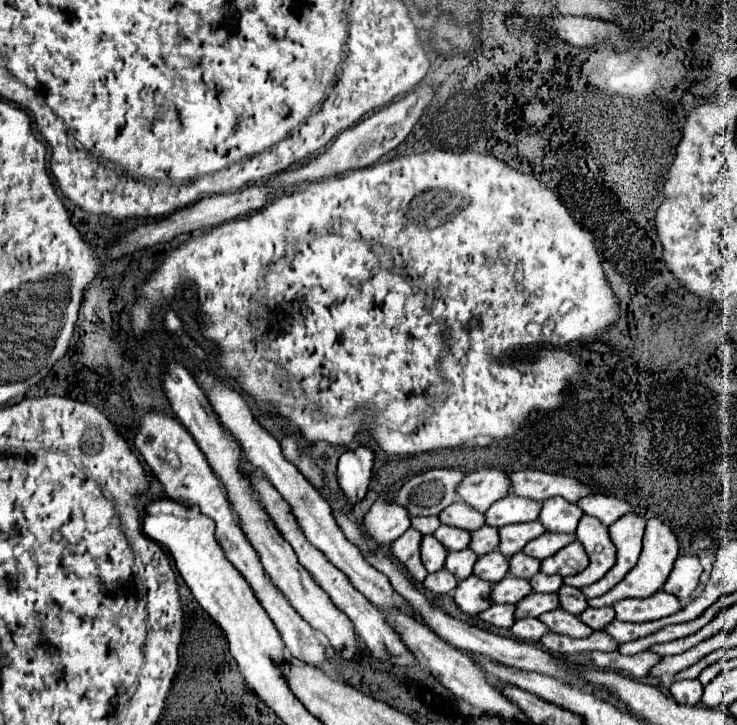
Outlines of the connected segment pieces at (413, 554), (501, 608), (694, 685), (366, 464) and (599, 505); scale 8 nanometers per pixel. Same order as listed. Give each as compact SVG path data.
M410 527L392 545L392 553L402 561L402 565L412 573L416 581L424 581L424 577L428 575L420 559L420 541L422 541L422 535Z
M490 605L490 609L486 609L484 613L480 613L478 617L484 621L484 623L490 623L490 625L496 625L496 627L504 627L504 629L510 629L514 625L514 611L516 611L516 605Z
M698 679L674 681L670 685L670 693L680 705L696 705L702 697L702 683Z
M356 447L342 453L338 461L338 483L350 503L358 503L368 489L370 475L372 475L374 451L370 447Z
M592 495L592 497L584 497L582 501L576 503L586 515L592 515L596 519L602 521L602 525L610 527L614 521L618 521L620 517L624 517L626 513L634 513L634 509L616 497L606 497L606 495Z

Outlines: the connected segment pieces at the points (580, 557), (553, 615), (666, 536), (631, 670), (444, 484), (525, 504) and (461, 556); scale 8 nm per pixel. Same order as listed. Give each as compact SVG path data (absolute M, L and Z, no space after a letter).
M574 541L570 545L566 545L564 549L560 549L558 553L554 553L552 557L544 559L542 561L542 573L546 575L562 575L562 577L568 577L568 575L578 575L580 571L584 571L588 565L588 555L582 547L580 541Z
M564 609L542 613L538 619L544 621L552 633L560 633L560 635L568 635L568 637L588 637L592 633L592 629L588 625L584 625L576 615L566 613Z
M648 519L646 533L644 533L644 549L640 553L640 559L638 559L636 567L614 589L610 589L606 595L590 599L588 605L590 607L610 607L610 605L614 605L614 603L618 603L622 599L654 595L666 583L666 579L668 579L668 575L670 575L670 571L674 567L676 557L678 557L678 539L672 533L672 529L668 525L664 525L660 519Z
M594 651L592 653L592 661L596 663L598 669L610 669L610 671L618 671L624 673L628 677L634 679L644 679L650 675L652 667L660 661L662 657L658 653L652 651L642 651L636 655L622 655L618 651L614 653L602 653L602 651Z
M430 469L404 483L396 501L404 505L412 517L438 515L456 501L456 487L462 477L464 473L456 469Z
M508 495L500 501L496 501L488 511L486 511L486 521L534 521L540 517L542 503L530 501L526 497L518 495Z
M464 549L464 551L448 553L444 567L446 567L456 579L466 579L466 577L472 575L476 561L478 561L478 555L476 555L472 549Z

